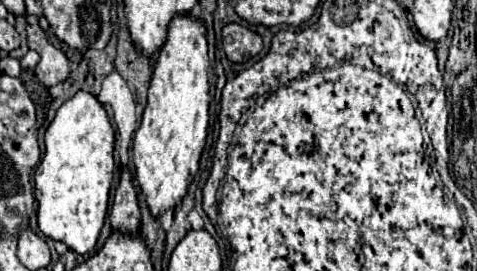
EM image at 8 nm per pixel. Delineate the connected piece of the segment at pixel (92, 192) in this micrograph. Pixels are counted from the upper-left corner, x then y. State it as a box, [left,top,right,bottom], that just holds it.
[34,91,114,255]

